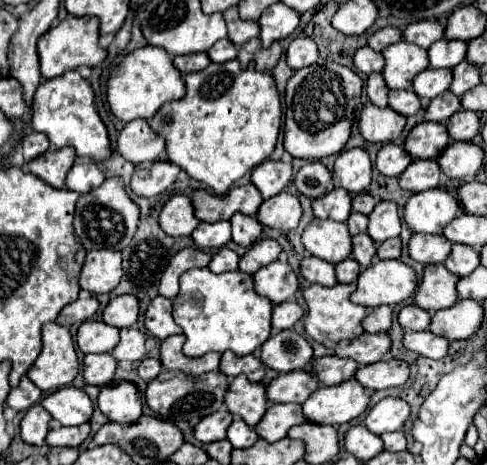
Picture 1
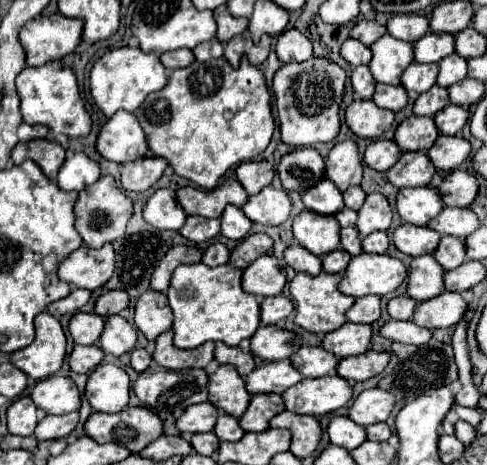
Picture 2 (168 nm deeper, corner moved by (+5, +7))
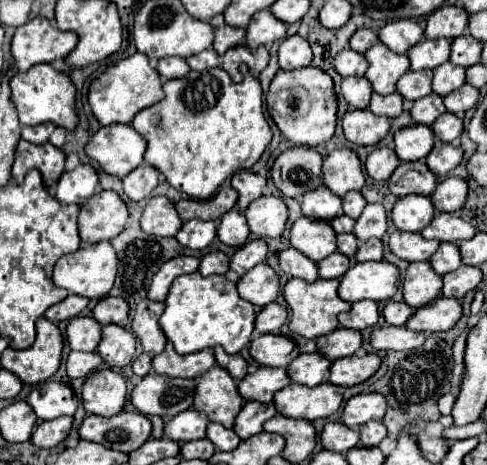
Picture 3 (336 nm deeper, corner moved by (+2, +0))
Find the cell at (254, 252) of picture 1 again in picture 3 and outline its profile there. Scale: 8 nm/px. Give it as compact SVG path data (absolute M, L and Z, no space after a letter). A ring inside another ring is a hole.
M255 239L245 243L241 249L235 251L233 259L231 259L231 269L241 277L245 275L249 269L253 269L255 265L263 263L267 257L267 243L263 239Z

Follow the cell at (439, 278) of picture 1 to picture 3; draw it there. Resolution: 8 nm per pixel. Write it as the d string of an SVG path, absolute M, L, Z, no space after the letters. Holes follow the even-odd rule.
M427 261L409 263L403 281L403 297L405 303L409 303L409 307L417 309L433 303L441 295L441 287L443 287L443 277L437 275Z

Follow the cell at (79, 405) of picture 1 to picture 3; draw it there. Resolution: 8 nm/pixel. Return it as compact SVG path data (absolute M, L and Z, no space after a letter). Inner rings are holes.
M45 381L37 385L29 393L27 403L33 407L35 415L45 421L73 415L77 409L77 397L73 395L73 389L67 383L59 381Z

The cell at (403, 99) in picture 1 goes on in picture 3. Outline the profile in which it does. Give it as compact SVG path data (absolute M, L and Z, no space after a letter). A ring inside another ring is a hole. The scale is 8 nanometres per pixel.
M373 93L371 95L371 103L369 103L369 109L377 115L383 115L383 117L399 117L401 111L403 111L403 97L399 93L391 93L391 95L379 95L379 93Z

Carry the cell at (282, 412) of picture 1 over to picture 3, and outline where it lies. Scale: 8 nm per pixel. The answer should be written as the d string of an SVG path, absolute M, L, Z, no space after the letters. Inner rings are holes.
M247 401L237 415L237 421L233 425L233 431L241 439L249 439L251 435L257 435L263 431L263 423L275 415L275 405L273 403L257 403L257 401Z

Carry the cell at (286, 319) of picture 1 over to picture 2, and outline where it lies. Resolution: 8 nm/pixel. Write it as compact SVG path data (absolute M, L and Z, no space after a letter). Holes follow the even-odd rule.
M272 296L272 298L264 298L260 304L260 320L262 324L282 324L294 310L292 300L288 300L286 296Z

